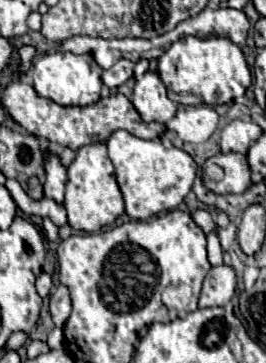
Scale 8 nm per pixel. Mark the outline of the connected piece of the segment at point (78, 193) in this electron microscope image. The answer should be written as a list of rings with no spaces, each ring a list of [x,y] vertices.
[[[89,144],[77,150],[77,158],[71,162],[67,168],[67,182],[65,182],[65,210],[69,224],[75,230],[83,232],[97,232],[109,224],[113,224],[123,212],[123,196],[115,180],[115,170],[113,164],[107,156],[107,146],[105,144]]]

